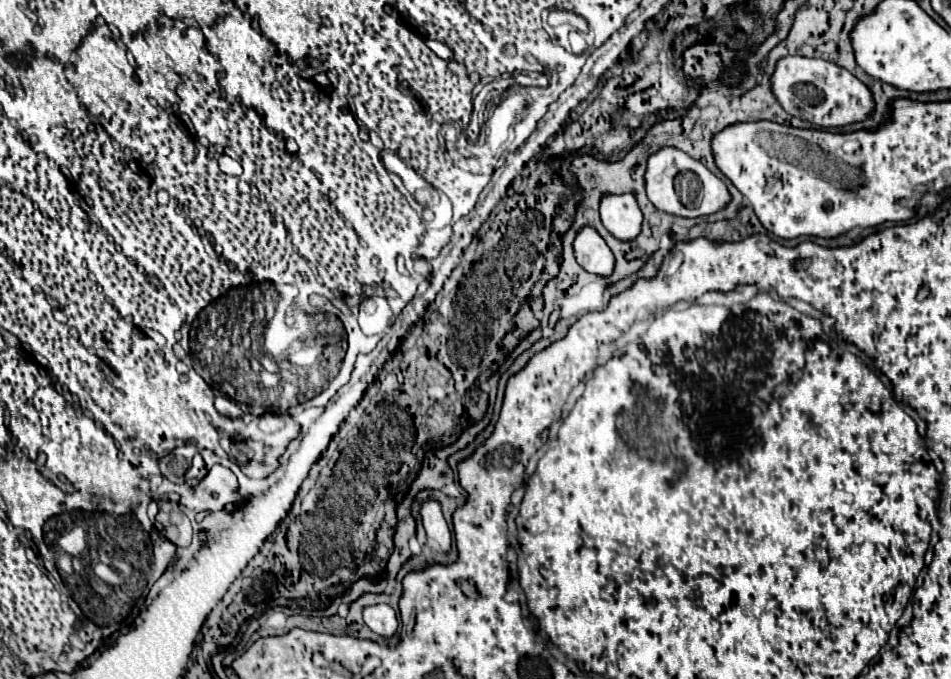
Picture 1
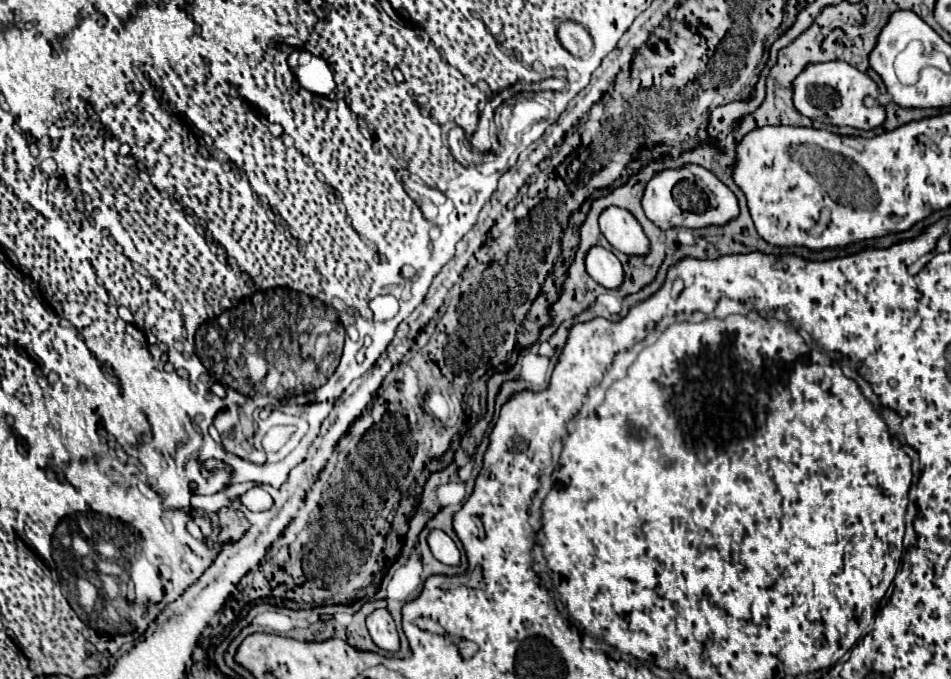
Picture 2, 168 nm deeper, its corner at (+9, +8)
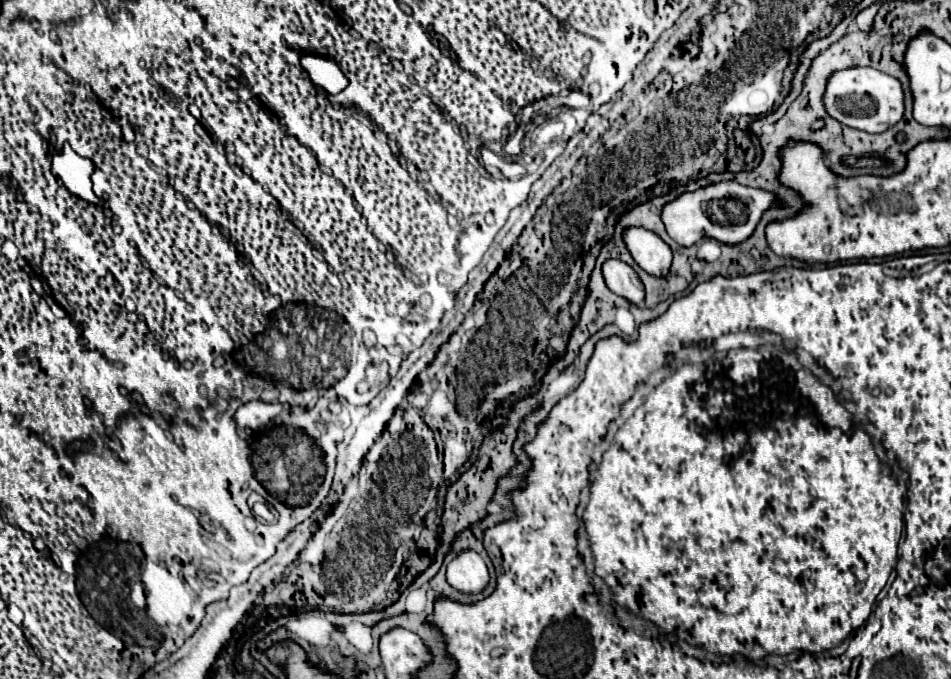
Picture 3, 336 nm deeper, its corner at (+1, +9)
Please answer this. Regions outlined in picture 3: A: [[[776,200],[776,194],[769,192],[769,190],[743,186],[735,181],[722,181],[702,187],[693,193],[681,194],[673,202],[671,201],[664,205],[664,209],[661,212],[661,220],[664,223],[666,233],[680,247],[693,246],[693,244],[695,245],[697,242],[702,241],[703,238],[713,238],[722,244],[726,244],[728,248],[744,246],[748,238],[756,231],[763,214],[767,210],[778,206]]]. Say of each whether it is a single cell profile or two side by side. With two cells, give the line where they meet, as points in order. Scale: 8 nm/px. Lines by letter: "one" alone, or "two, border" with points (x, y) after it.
A: one

